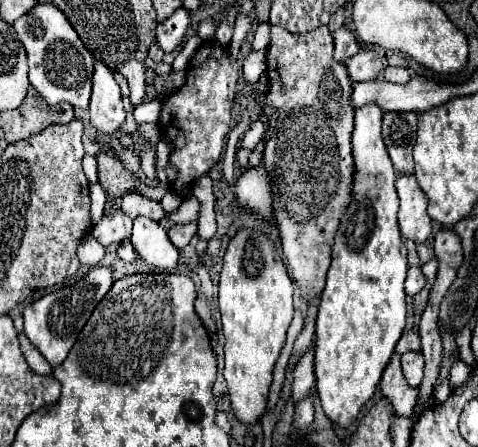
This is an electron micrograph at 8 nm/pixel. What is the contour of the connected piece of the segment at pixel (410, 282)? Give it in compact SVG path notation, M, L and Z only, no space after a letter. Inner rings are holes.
M409 266L407 278L405 278L405 292L409 296L415 296L425 288L425 284L427 284L427 280L425 280L425 274L421 272L421 268L419 266Z

